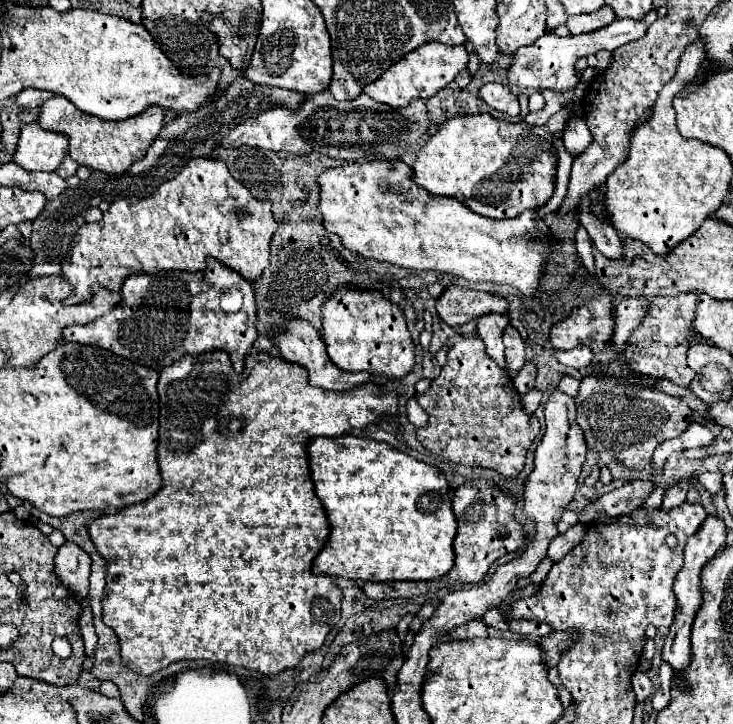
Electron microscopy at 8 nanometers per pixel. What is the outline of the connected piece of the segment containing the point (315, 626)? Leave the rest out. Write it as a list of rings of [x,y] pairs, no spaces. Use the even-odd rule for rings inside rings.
[[[255,349],[255,355],[251,353],[247,355],[247,361],[241,373],[231,371],[229,353],[223,353],[223,351],[219,351],[219,357],[213,357],[213,353],[199,355],[199,357],[185,355],[173,365],[161,369],[159,383],[157,383],[157,391],[161,399],[161,417],[159,417],[161,427],[159,427],[157,457],[159,457],[159,467],[163,477],[163,489],[147,501],[141,501],[117,511],[117,515],[103,515],[89,523],[91,541],[95,543],[97,551],[107,559],[103,623],[113,627],[113,631],[119,637],[123,665],[135,669],[141,675],[151,675],[181,659],[209,659],[209,661],[255,669],[267,675],[277,675],[287,667],[299,665],[305,653],[319,649],[327,633],[339,621],[341,599],[343,599],[341,589],[327,575],[311,575],[311,563],[327,545],[331,527],[329,527],[327,513],[319,497],[315,495],[307,445],[317,435],[339,437],[349,433],[351,429],[365,429],[371,423],[379,423],[385,417],[391,417],[391,421],[399,423],[399,395],[375,381],[367,381],[349,391],[327,391],[325,393],[327,397],[323,399],[323,389],[311,387],[307,377],[309,375],[305,367],[299,367],[297,363],[285,361],[281,357],[275,357],[257,349]]]

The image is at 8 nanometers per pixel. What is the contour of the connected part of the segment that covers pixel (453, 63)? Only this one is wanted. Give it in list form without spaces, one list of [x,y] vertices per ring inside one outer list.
[[[429,41],[417,47],[417,51],[409,51],[403,59],[399,59],[399,63],[391,65],[379,79],[363,87],[363,91],[379,103],[391,107],[405,107],[415,97],[429,99],[439,89],[447,87],[457,77],[459,71],[467,69],[467,61],[469,61],[469,53],[465,45],[445,45],[445,43]]]

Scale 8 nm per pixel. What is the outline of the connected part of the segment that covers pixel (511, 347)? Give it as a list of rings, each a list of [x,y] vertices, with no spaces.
[[[507,325],[503,331],[503,345],[505,345],[505,359],[507,359],[507,373],[515,377],[521,367],[525,365],[525,341],[521,333],[513,327]]]

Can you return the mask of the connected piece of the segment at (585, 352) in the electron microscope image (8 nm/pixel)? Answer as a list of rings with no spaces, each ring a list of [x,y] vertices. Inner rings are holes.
[[[583,345],[583,347],[575,347],[575,349],[571,349],[571,351],[553,351],[553,357],[555,357],[561,365],[565,365],[565,367],[585,369],[585,367],[591,363],[593,353],[591,353],[591,349],[589,349],[587,345]]]

